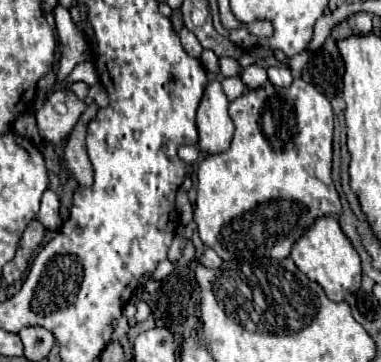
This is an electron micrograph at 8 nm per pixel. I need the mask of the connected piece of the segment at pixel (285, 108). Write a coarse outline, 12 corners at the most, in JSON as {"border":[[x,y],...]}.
{"border":[[294,79],[230,103],[194,223],[224,261],[290,255],[340,211],[332,105]]}

